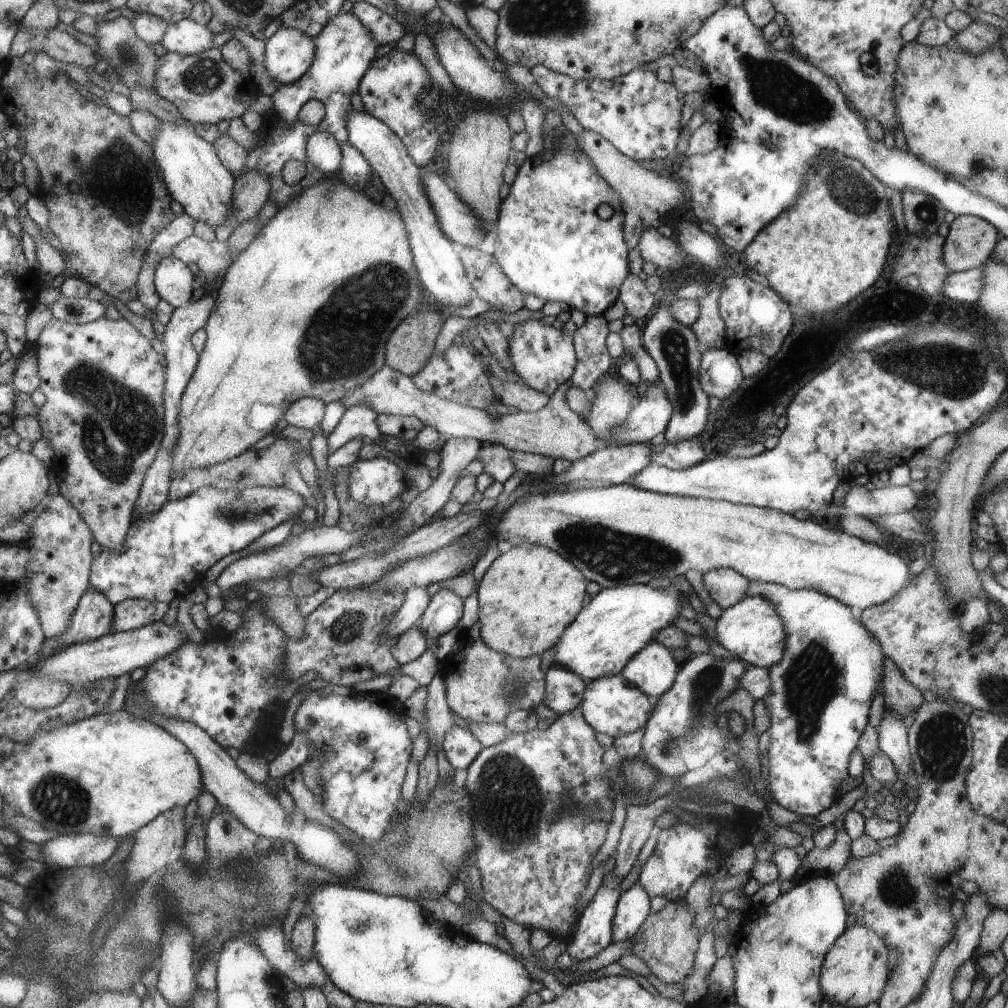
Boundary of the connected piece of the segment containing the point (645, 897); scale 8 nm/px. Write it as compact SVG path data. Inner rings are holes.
M636 882L621 892L613 920L613 942L632 938L649 917L651 896Z

